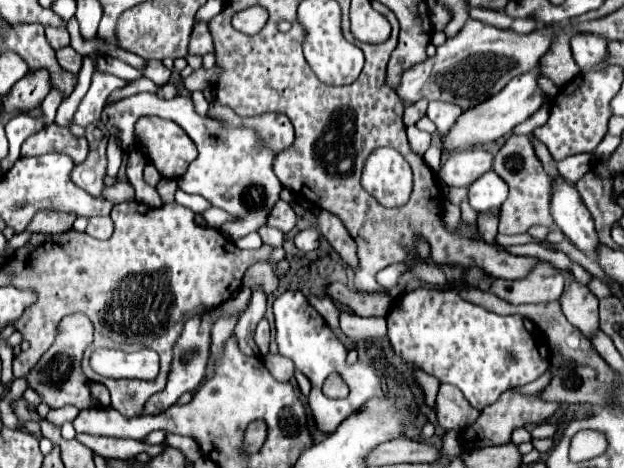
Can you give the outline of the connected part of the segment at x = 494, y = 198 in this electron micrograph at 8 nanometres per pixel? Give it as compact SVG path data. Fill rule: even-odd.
M493 170L483 174L469 186L469 204L477 212L499 208L505 202L505 198L507 198L507 186Z

